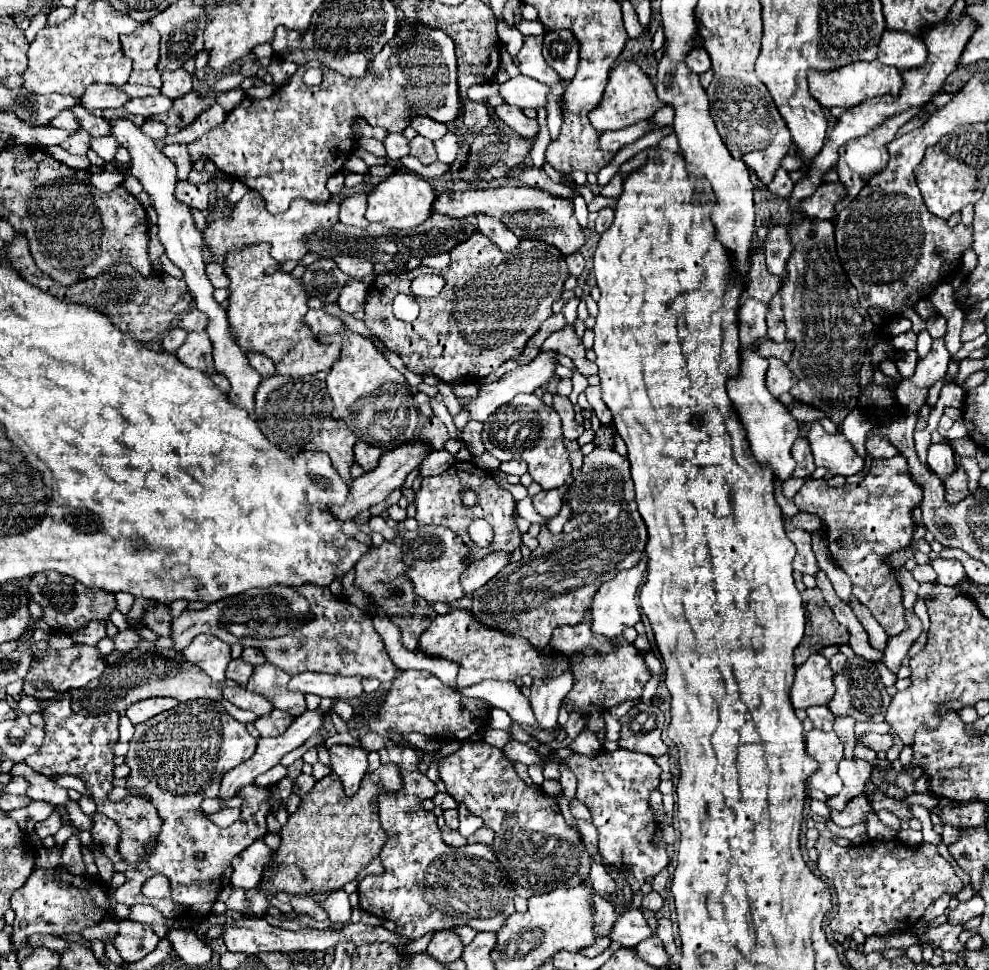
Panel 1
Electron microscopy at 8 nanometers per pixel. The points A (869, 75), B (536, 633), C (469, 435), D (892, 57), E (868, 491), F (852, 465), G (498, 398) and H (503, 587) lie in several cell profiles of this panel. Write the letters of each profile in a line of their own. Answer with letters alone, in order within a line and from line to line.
A
B H
C
D
E
F
G

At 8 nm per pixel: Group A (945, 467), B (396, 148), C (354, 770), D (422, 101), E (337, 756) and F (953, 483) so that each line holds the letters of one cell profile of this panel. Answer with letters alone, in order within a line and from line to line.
A
B
C E
D
F

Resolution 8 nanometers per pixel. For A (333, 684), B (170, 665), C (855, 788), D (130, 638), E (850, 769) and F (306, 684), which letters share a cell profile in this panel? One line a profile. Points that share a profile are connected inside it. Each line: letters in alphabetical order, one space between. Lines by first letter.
A F
B
C E
D

